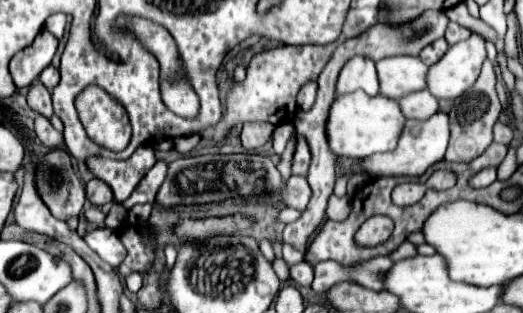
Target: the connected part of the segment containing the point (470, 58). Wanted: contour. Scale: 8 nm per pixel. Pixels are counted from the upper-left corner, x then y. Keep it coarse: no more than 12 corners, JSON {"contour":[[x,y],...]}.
{"contour":[[472,34],[430,66],[440,100],[464,94],[480,76],[486,40]]}

